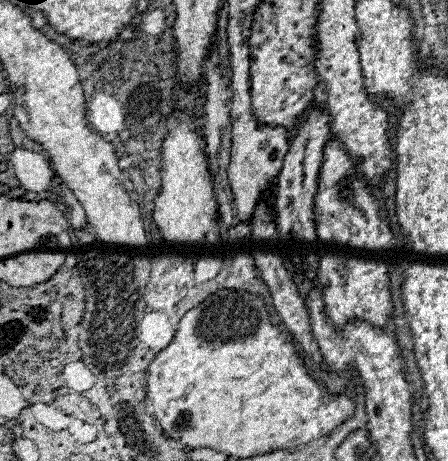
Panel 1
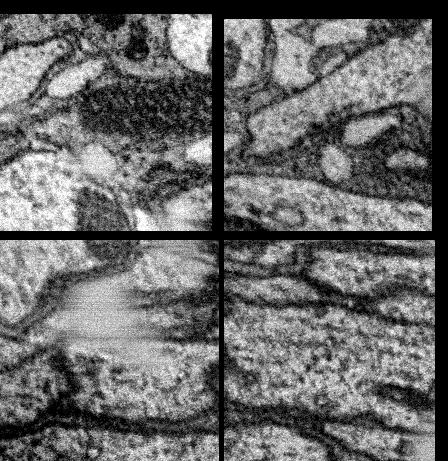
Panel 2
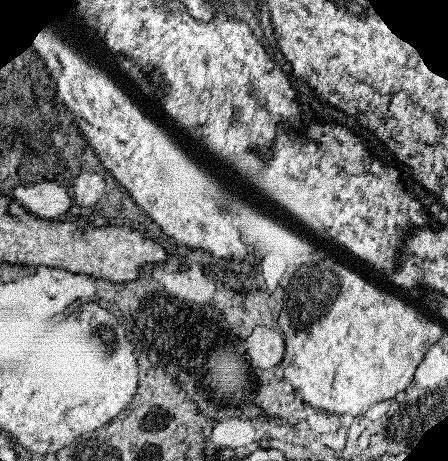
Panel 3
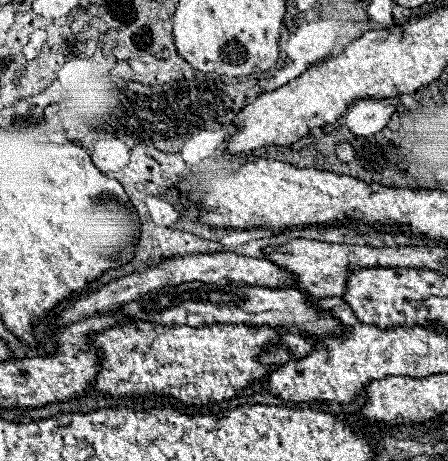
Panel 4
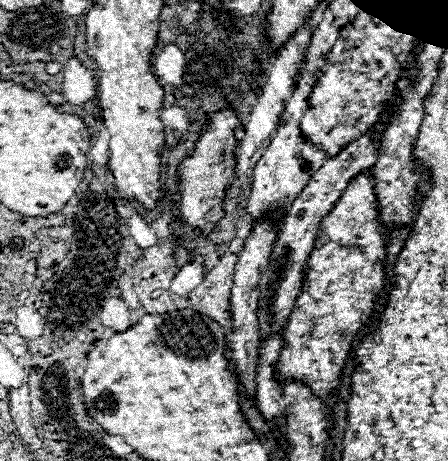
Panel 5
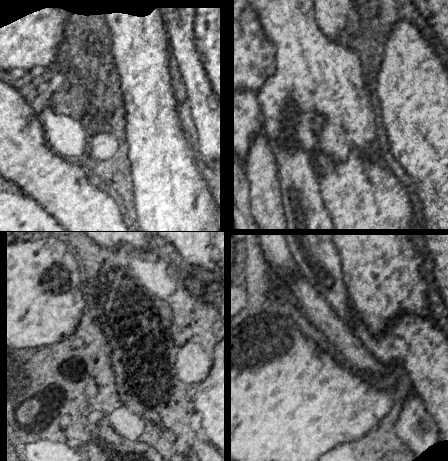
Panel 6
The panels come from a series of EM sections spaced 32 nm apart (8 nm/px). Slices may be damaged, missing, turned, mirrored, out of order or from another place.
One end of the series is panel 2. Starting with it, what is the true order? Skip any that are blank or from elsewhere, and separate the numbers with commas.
2, 3, 6, 4, 1, 5

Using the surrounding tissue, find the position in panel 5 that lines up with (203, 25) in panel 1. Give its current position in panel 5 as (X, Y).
(292, 24)

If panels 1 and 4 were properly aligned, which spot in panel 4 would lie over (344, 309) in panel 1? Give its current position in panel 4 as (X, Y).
(115, 346)

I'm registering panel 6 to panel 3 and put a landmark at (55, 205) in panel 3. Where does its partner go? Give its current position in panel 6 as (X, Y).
(68, 142)

